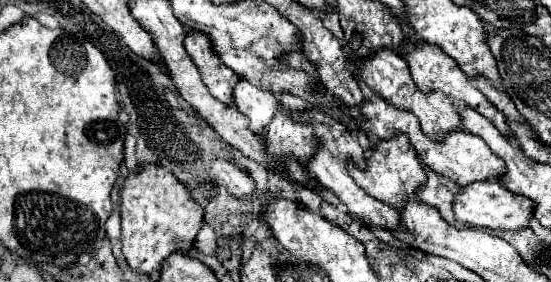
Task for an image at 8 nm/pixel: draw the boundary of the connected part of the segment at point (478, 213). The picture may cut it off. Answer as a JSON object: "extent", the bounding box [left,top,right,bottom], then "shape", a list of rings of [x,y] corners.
{"extent":[453,180,533,230],"shape":[[[487,180],[459,188],[457,198],[453,200],[453,214],[457,222],[469,226],[491,228],[491,230],[521,230],[527,228],[527,222],[533,216],[533,204],[529,198],[509,192],[497,180]]]}

